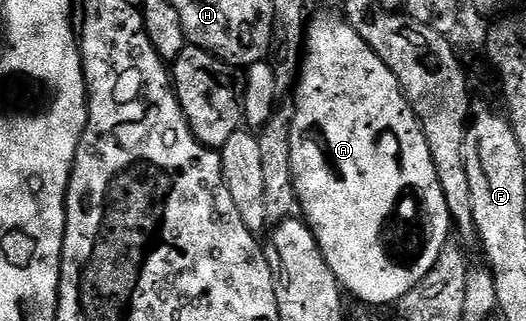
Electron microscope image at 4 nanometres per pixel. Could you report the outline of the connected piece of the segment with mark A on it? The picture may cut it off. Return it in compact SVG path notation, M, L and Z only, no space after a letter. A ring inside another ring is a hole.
M312 16L305 30L305 52L293 104L291 162L295 190L302 216L315 230L325 263L329 263L340 286L367 305L404 300L437 263L437 255L449 243L453 222L429 155L429 143L399 80L342 16ZM403 185L415 185L423 193L433 226L427 257L411 269L395 269L379 249L379 224Z

